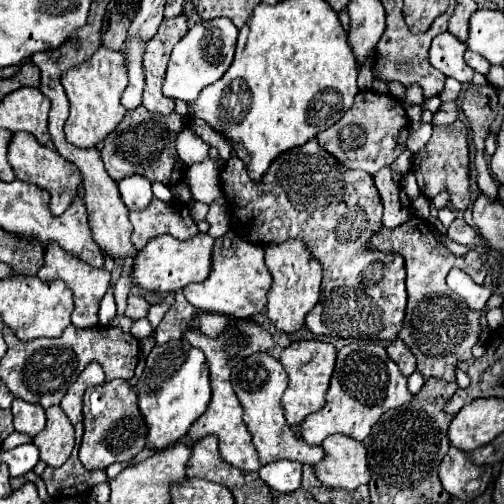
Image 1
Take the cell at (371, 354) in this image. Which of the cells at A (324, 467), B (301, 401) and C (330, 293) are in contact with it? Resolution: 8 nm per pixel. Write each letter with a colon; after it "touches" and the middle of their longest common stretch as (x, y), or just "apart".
A: touches (343, 435)
B: touches (325, 392)
C: touches (368, 339)

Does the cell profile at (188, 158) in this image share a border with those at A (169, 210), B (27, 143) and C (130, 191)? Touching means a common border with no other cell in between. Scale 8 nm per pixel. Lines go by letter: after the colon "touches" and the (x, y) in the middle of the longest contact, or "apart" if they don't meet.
A: apart
B: apart
C: apart

